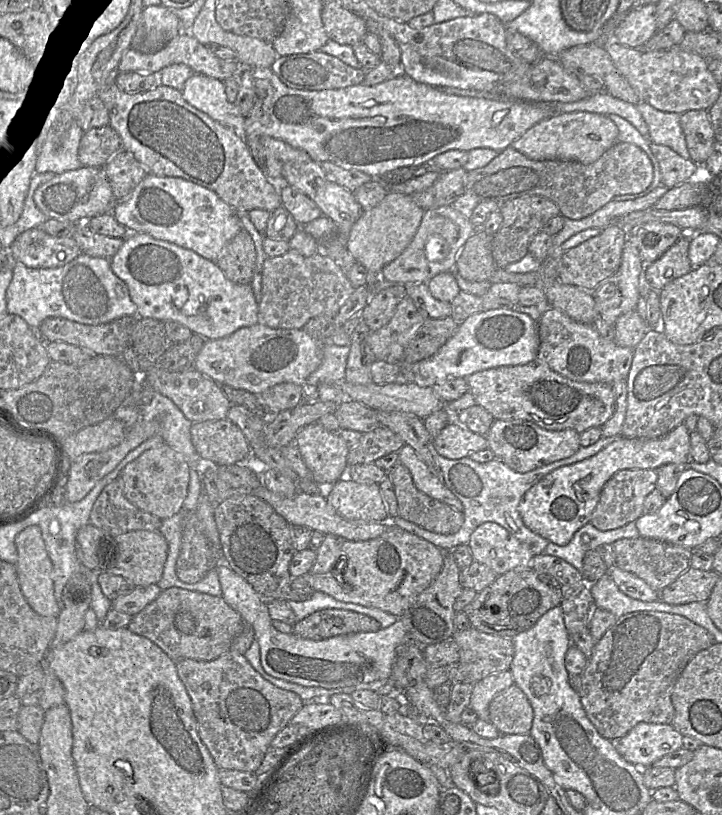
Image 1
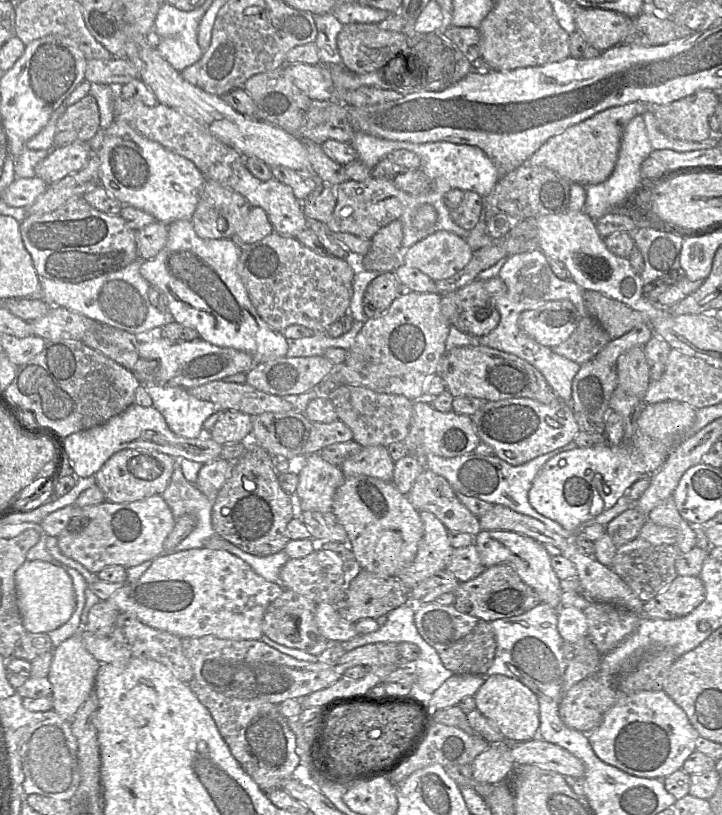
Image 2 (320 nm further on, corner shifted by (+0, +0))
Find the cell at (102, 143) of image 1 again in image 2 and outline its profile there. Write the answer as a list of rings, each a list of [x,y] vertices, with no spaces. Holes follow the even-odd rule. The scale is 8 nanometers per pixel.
[[[72,142],[61,148],[53,148],[35,168],[36,177],[48,185],[81,170],[92,155],[88,142]]]

